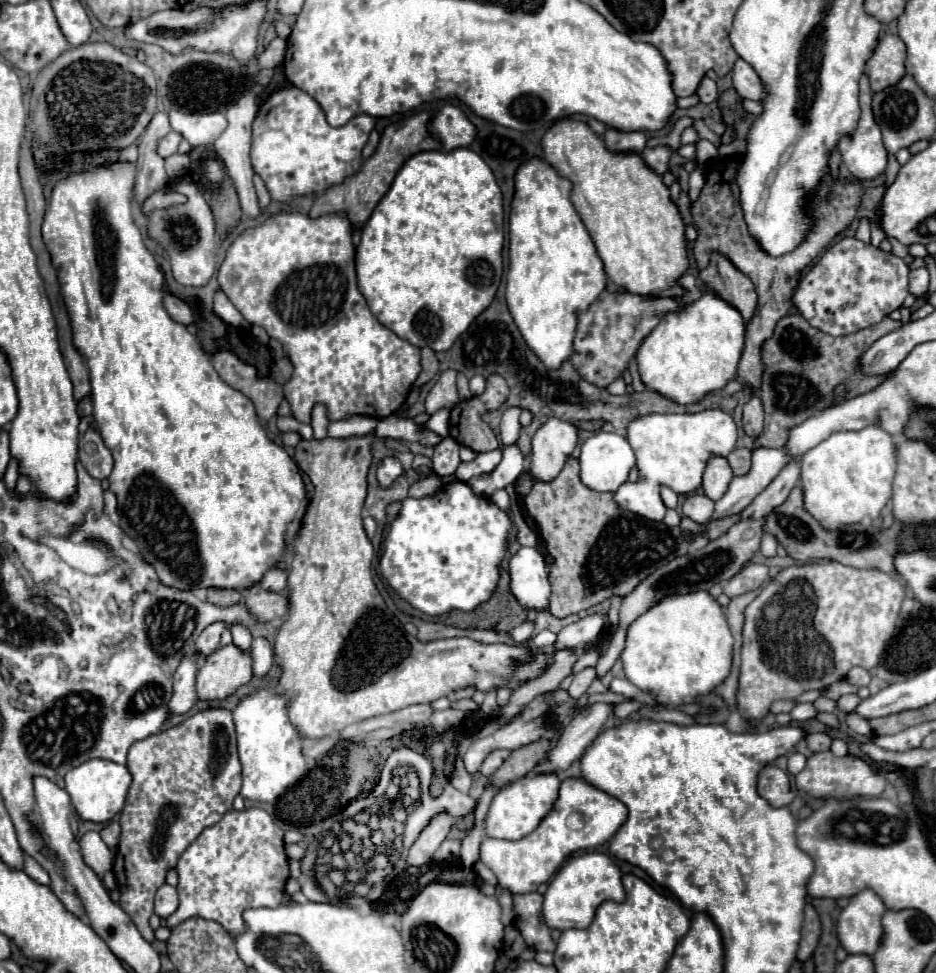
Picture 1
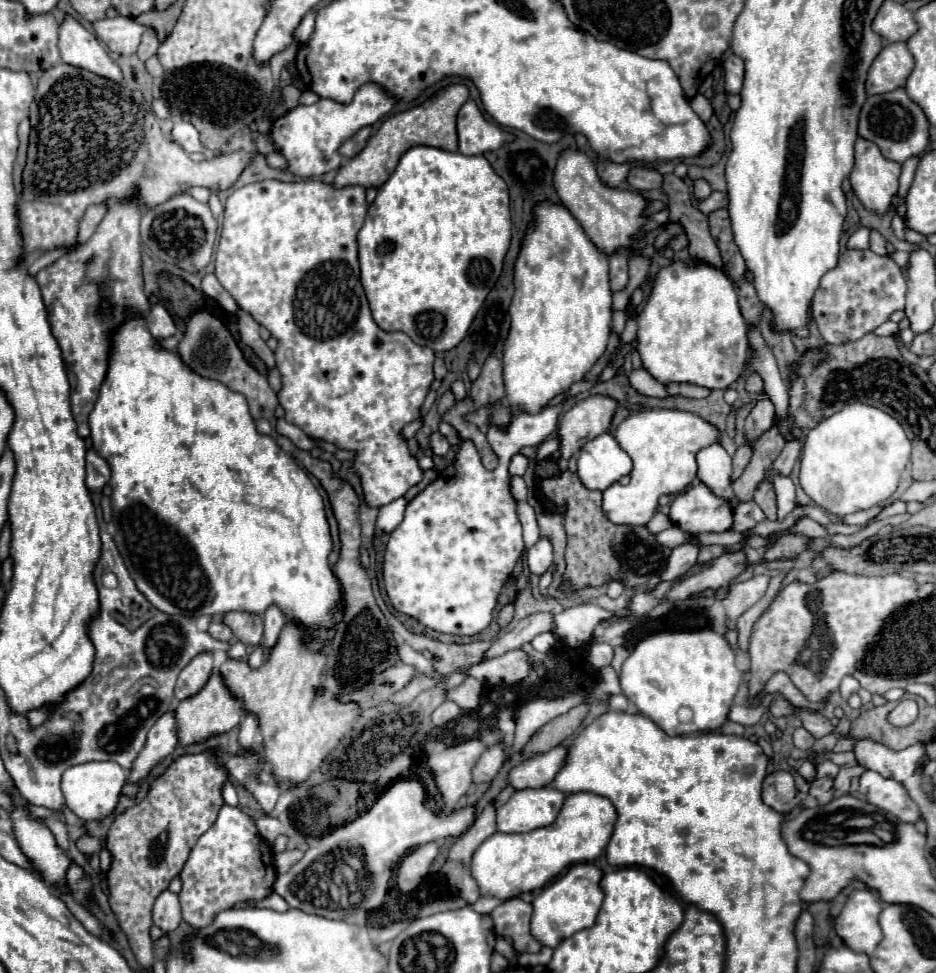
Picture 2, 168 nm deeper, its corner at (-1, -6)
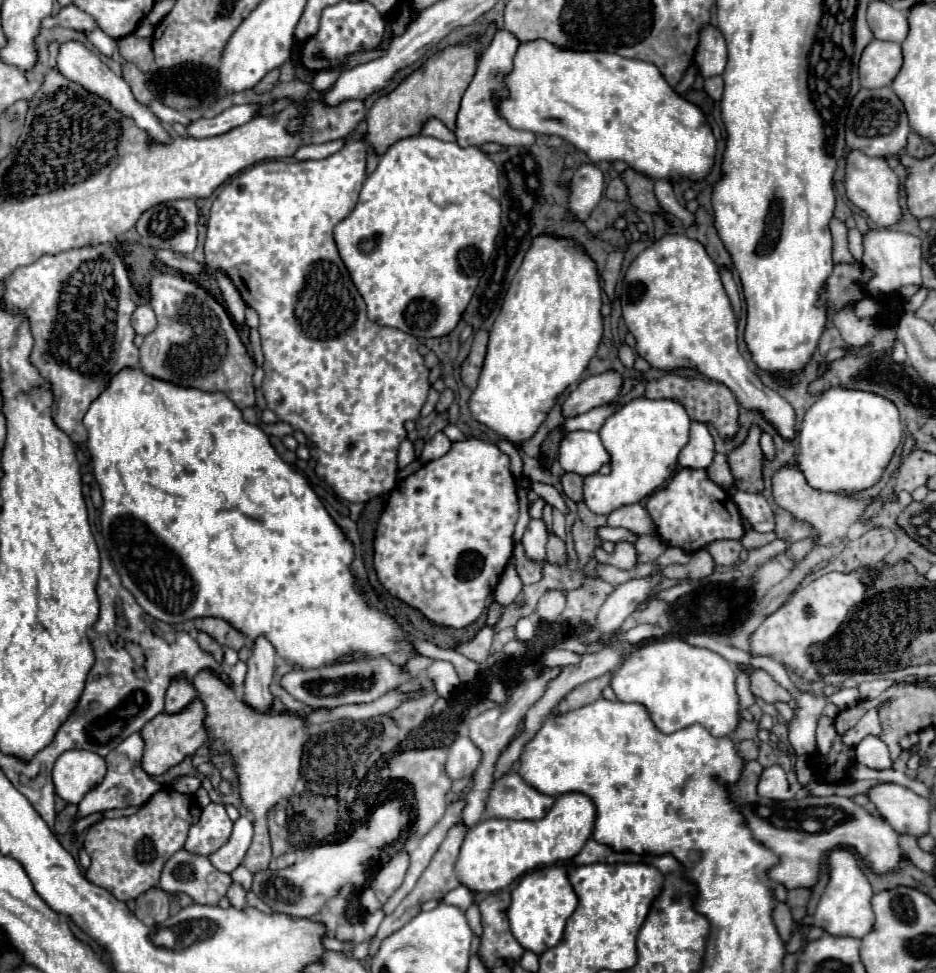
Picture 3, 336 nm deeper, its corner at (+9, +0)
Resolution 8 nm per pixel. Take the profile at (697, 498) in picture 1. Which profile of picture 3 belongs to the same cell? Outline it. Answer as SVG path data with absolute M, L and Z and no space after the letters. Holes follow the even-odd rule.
M677 470L665 488L649 496L645 508L653 520L655 534L667 546L677 546L687 554L693 554L715 540L739 540L745 534L741 514L733 498L711 482L705 470Z

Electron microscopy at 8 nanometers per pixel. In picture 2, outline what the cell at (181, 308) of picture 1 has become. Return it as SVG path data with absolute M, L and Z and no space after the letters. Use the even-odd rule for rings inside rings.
M155 304L149 314L145 316L145 322L147 322L147 328L151 330L151 334L159 340L163 338L169 338L177 332L177 326L171 318L171 314L167 312L167 308L163 304Z

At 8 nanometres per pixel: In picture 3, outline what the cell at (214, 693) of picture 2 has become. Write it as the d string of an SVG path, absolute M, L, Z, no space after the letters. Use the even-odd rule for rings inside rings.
M195 698L189 710L183 710L181 714L173 714L173 716L163 712L157 718L153 718L153 722L147 722L141 730L141 738L145 742L141 768L149 776L159 776L159 774L165 774L169 768L177 766L185 756L195 754L195 750L207 742L203 718L205 718L205 710L201 710L201 702L197 702Z

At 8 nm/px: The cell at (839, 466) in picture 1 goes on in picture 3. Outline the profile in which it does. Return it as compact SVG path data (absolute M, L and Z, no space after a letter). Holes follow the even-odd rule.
M833 386L825 390L807 410L799 430L799 454L795 456L809 478L809 486L817 490L845 490L847 494L861 492L873 486L903 436L897 406L873 392Z

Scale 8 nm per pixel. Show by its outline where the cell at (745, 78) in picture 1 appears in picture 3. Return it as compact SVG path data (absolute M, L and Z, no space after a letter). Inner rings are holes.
M705 26L699 32L699 44L695 48L695 62L703 78L717 76L727 64L727 46L723 34L715 26Z

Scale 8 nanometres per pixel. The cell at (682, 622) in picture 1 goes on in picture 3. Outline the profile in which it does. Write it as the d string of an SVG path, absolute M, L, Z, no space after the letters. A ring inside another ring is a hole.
M671 638L635 648L625 660L625 666L613 672L611 688L621 702L639 702L647 706L647 710L653 710L653 722L661 732L701 724L713 736L723 738L733 734L739 724L735 678L733 664L723 656Z

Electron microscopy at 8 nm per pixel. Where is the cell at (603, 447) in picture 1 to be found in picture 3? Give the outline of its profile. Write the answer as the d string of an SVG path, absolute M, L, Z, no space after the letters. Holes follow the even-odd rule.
M567 432L559 446L559 464L565 472L589 476L609 462L609 454L597 432Z

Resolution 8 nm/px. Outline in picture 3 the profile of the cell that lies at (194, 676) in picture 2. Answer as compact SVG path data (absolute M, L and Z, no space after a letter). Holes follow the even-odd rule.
M175 678L165 696L165 712L177 714L177 712L185 710L195 700L195 696L197 694L193 694L191 682L187 682L185 678Z

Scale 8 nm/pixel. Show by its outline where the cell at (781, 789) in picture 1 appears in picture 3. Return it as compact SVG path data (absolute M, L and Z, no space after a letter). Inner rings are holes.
M781 766L765 768L761 774L757 790L763 798L773 798L773 800L789 800L791 798L789 782L787 782L785 770Z

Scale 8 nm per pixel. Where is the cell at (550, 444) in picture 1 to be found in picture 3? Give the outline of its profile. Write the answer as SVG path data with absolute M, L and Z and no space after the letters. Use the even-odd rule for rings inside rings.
M607 370L603 374L595 374L585 378L565 400L563 416L585 414L597 406L605 406L617 398L621 392L623 378L615 370Z

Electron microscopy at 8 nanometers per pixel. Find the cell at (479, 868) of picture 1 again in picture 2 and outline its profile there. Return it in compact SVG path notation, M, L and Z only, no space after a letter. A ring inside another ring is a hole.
M509 898L491 912L495 932L501 936L511 936L517 952L541 950L539 940L531 934L531 928L529 928L531 916L533 916L533 906L523 902L521 898Z

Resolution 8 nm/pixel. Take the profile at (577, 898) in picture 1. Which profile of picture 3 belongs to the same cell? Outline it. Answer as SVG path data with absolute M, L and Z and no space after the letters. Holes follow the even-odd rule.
M545 866L521 878L517 888L511 892L511 906L507 908L507 918L513 936L525 948L537 956L553 948L565 928L565 920L575 912L577 896L569 884L567 870L563 866Z

